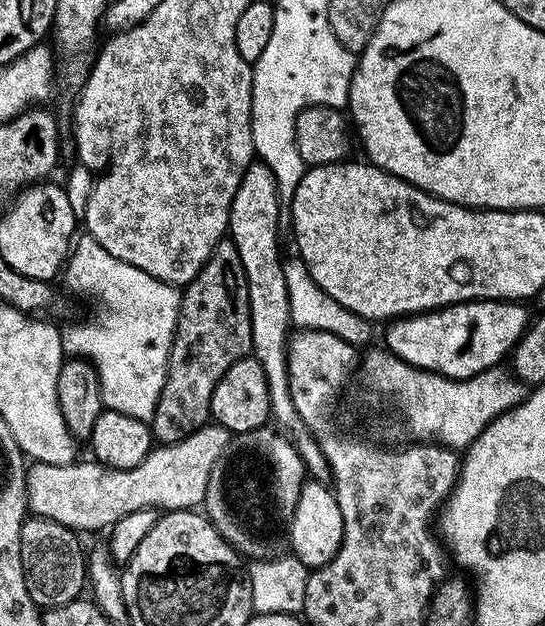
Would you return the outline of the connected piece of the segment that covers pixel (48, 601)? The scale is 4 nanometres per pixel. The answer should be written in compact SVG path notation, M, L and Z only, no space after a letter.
M26 516L21 528L21 558L23 571L27 579L27 591L31 591L31 599L42 610L59 607L63 603L78 600L87 589L87 549L81 546L81 541L76 532L63 523L55 523L46 517Z

